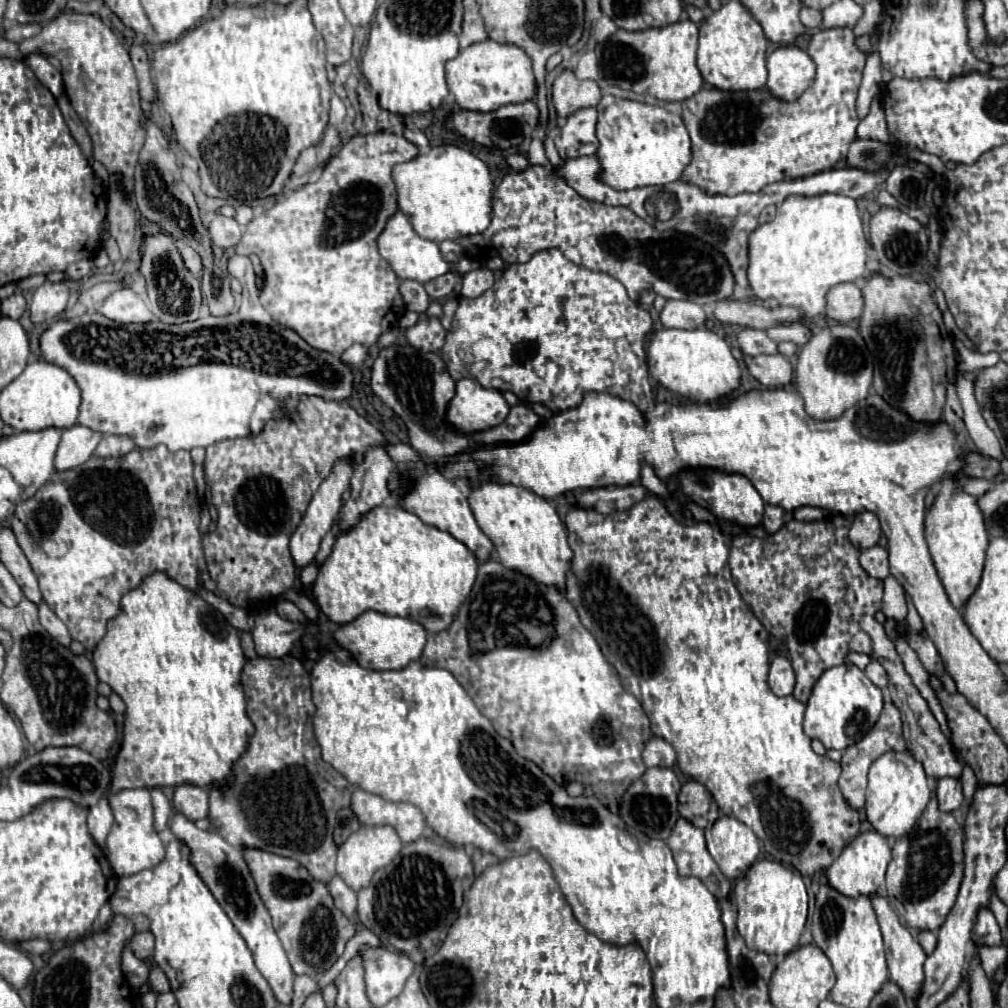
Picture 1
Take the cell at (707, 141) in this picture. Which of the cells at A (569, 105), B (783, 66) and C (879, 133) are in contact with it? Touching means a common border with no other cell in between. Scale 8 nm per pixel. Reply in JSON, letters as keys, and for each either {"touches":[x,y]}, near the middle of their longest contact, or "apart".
{"A":"apart","B":{"touches":[806,89]},"C":{"touches":[857,128]}}

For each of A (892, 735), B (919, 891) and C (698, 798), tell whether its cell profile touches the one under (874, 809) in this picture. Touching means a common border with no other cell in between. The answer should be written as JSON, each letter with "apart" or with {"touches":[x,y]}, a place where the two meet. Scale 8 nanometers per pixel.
{"A":{"touches":[869,768]},"B":{"touches":[920,815]},"C":"apart"}

